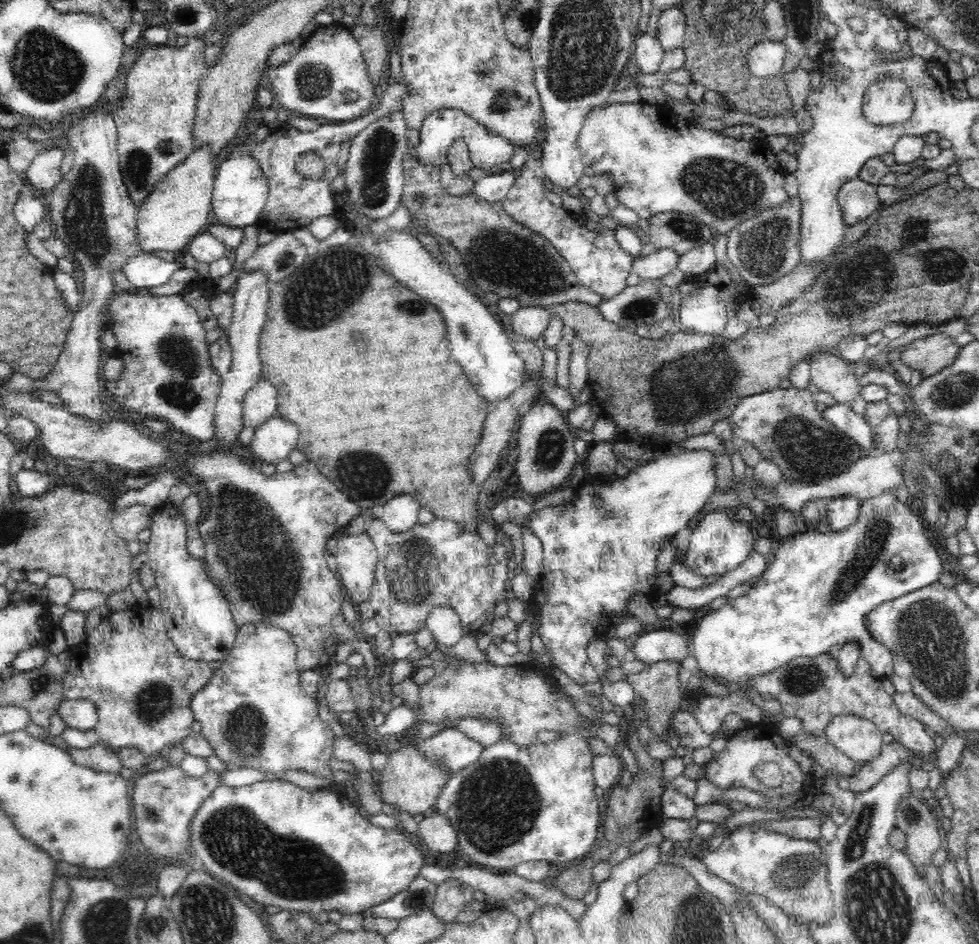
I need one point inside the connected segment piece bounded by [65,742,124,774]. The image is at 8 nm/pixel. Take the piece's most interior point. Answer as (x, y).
(99, 757)

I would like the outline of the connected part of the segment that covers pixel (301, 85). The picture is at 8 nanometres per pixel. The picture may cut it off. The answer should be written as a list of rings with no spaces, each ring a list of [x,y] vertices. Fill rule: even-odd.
[[[337,23],[322,25],[303,44],[288,64],[267,70],[274,100],[278,100],[287,110],[302,114],[302,117],[325,122],[342,123],[364,116],[375,99],[375,84],[368,72],[363,50],[351,30]],[[347,91],[354,91],[359,97],[350,102],[344,97]]]

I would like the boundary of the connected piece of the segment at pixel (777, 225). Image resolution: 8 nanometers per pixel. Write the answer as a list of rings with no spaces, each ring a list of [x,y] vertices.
[[[798,196],[792,197],[783,206],[764,210],[755,218],[743,220],[728,232],[727,257],[743,280],[752,286],[772,284],[798,266],[801,262],[801,212],[800,199]]]

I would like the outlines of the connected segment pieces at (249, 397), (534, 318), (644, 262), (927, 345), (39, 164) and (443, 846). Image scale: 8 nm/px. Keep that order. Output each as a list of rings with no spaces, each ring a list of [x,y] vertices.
[[[260,375],[258,382],[245,392],[243,419],[245,426],[256,430],[262,423],[268,422],[277,410],[277,388]]]
[[[520,307],[510,316],[510,328],[522,338],[536,341],[549,325],[551,315],[544,307]]]
[[[658,248],[647,256],[637,256],[633,262],[632,270],[642,280],[661,279],[664,275],[672,272],[678,264],[678,254],[674,250]]]
[[[937,332],[922,339],[913,340],[900,352],[899,360],[912,370],[920,370],[928,378],[950,366],[962,352],[962,346],[952,337]]]
[[[50,147],[45,152],[39,153],[24,172],[31,184],[40,191],[50,192],[61,178],[60,165],[64,158],[64,151],[57,147]]]
[[[440,812],[419,821],[418,838],[430,857],[444,852],[452,852],[458,844],[456,829],[451,821]]]

